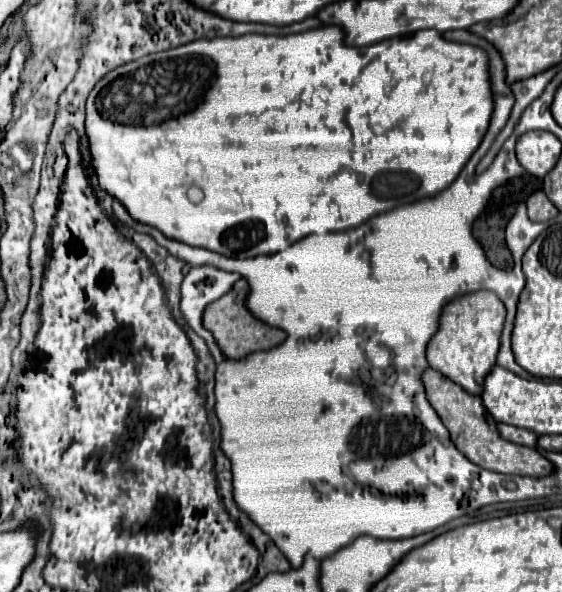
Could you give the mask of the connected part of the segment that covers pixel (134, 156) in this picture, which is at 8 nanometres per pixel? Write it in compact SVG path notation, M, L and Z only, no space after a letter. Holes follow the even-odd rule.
M320 26L288 36L244 34L238 38L194 40L180 48L156 52L108 72L90 92L86 102L86 132L100 186L118 198L128 208L132 218L156 226L174 240L208 248L230 258L276 254L308 234L350 230L370 220L370 216L388 212L400 204L412 204L414 200L436 196L442 188L448 188L456 180L458 172L476 152L486 128L490 126L494 98L490 96L490 66L486 64L486 52L472 44L448 42L434 30L382 40L366 48L348 46L344 38L346 34L342 28ZM190 186L204 192L200 202L190 200Z

